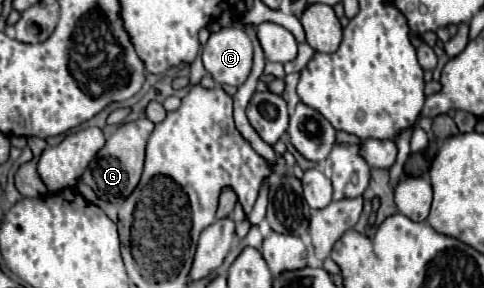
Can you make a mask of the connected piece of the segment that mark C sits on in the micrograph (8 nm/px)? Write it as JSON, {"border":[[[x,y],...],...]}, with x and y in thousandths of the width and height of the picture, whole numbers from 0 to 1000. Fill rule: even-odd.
{"border":[[[469,90],[436,118],[419,167],[424,243],[452,292],[498,299],[523,222],[523,160],[494,90]]]}

